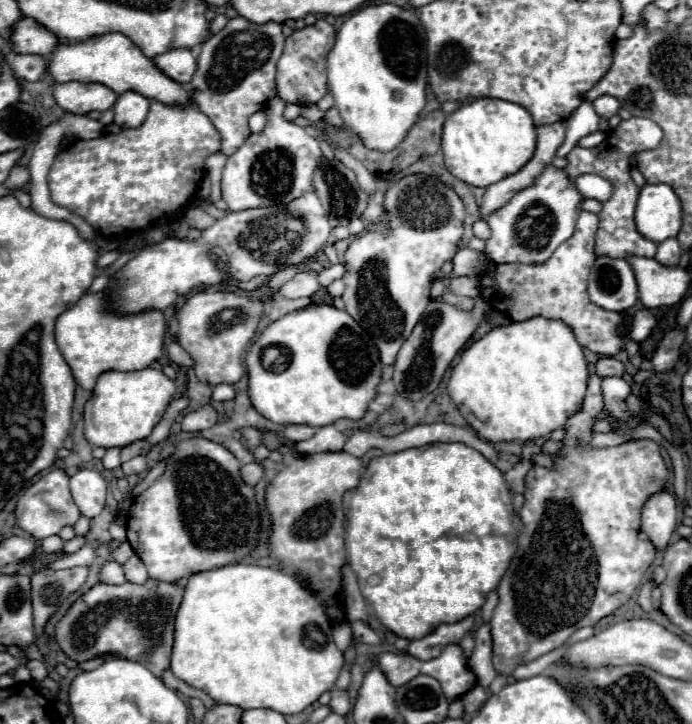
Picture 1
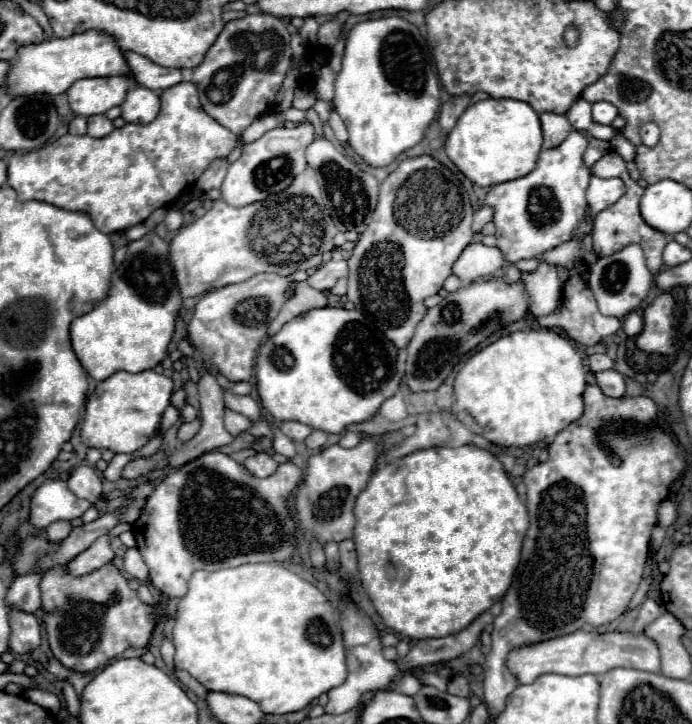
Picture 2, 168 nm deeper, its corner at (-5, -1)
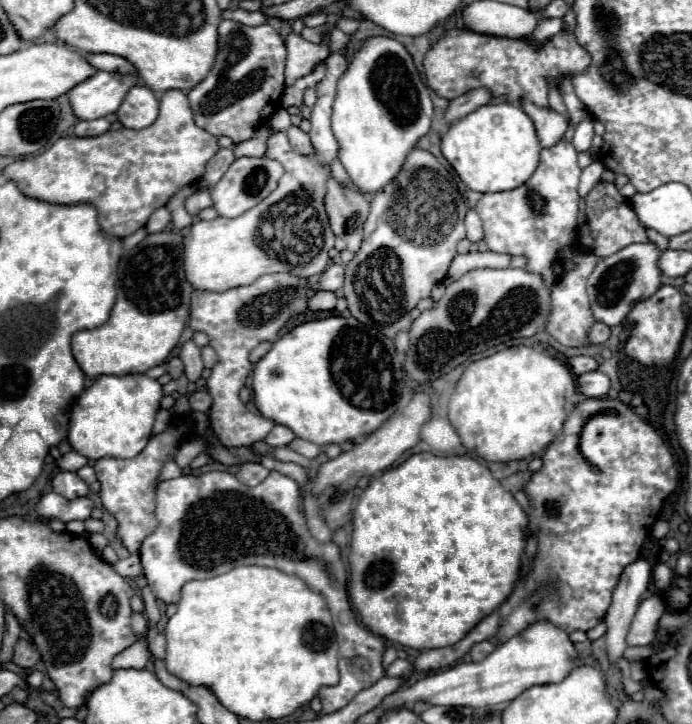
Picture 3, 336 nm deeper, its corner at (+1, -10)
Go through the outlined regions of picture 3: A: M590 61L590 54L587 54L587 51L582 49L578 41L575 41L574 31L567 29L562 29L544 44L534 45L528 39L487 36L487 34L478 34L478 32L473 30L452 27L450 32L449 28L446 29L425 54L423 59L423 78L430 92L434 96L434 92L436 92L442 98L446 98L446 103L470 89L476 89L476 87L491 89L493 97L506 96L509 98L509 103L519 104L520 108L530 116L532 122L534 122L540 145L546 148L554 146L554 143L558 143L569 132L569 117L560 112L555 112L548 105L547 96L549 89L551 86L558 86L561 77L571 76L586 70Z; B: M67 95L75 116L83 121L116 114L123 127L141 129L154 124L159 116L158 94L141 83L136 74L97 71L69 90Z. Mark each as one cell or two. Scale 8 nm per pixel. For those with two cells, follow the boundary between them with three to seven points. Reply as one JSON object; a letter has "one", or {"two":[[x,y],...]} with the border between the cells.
{"A":{"two":[[517,103],[520,100],[528,100],[536,105],[548,107]]},"B":{"two":[[139,82],[125,94],[115,113]]}}

